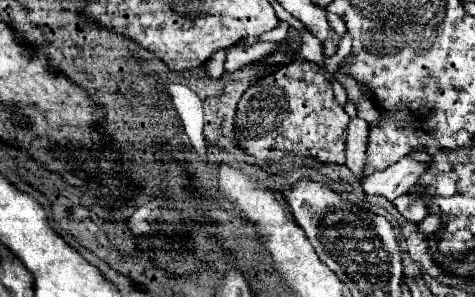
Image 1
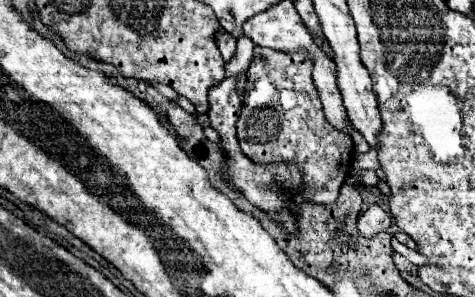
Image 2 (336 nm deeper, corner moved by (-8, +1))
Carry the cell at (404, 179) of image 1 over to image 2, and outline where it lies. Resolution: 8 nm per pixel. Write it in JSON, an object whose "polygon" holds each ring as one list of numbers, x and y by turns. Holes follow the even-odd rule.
{"polygon":[[372,204,356,222,356,228,360,232,360,236,364,238,372,238,378,232,384,232,392,226,392,218,386,210,382,210,378,204]]}

